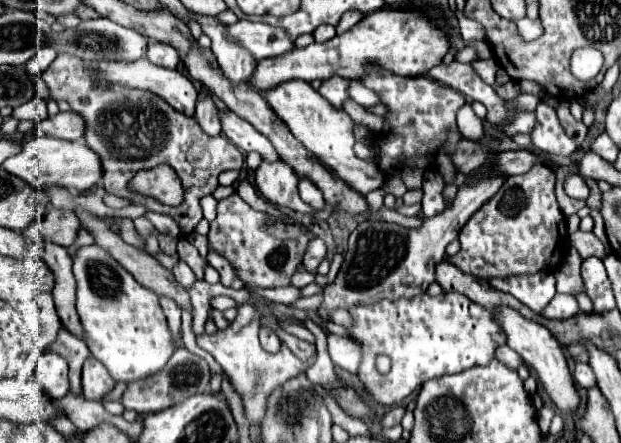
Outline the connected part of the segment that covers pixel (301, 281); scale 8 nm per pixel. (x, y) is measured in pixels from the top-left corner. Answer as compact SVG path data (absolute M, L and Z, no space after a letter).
M301 268L301 270L297 270L297 272L293 274L291 284L293 284L293 286L297 286L297 288L305 288L307 284L311 284L311 282L315 280L315 276L317 276L317 272L309 272L309 270Z

